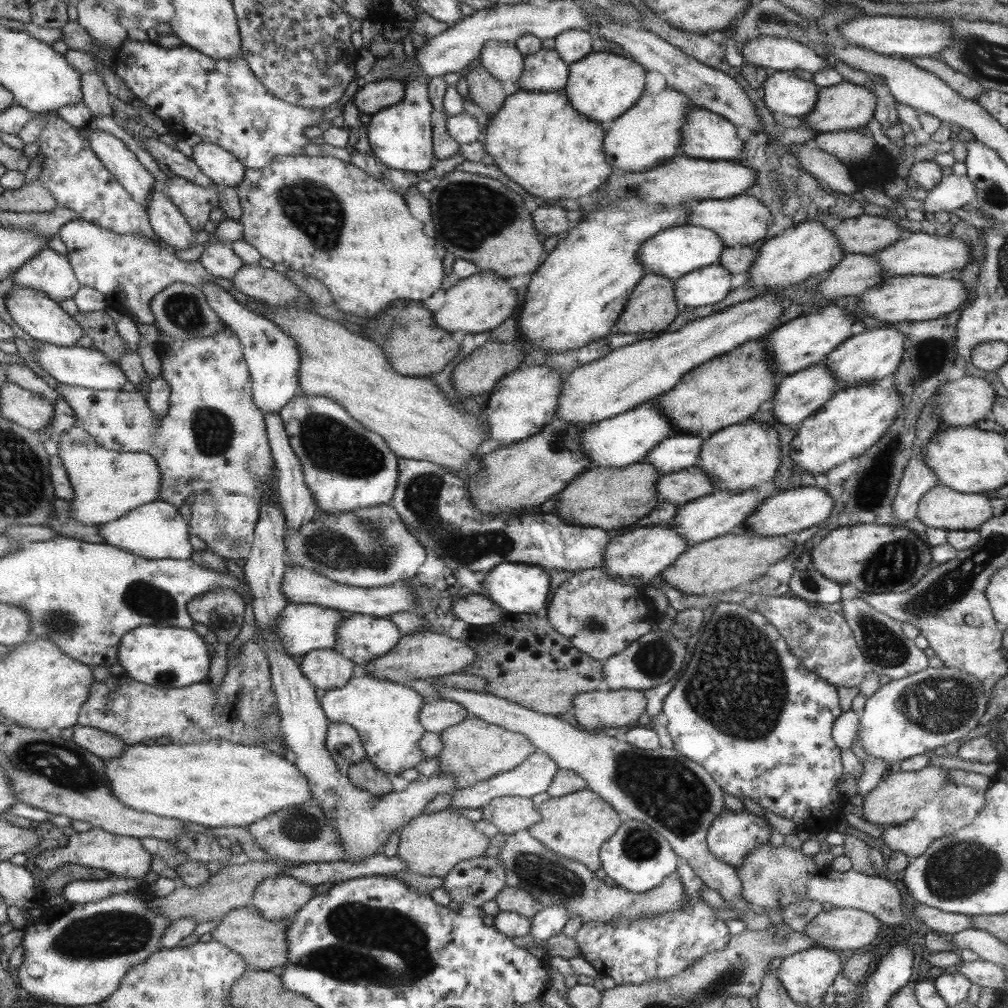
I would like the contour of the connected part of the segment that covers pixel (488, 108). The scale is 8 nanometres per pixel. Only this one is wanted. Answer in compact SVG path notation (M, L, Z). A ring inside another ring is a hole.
M483 67L471 69L464 76L467 84L468 98L477 104L489 116L495 114L503 104L505 92L502 83L495 80Z

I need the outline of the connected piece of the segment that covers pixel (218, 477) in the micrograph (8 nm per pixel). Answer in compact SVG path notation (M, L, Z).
M223 323L223 328L215 334L215 336L203 336L203 338L191 338L189 340L175 340L167 334L163 334L163 330L158 328L159 340L157 340L157 354L160 360L160 373L159 376L170 385L170 399L168 403L167 413L162 418L156 418L155 414L149 409L149 405L143 395L137 392L125 392L115 390L94 390L89 388L82 388L79 386L69 386L62 383L57 384L57 392L63 396L76 413L79 425L86 429L91 436L97 440L98 444L104 448L113 450L115 452L145 452L155 458L156 465L159 465L159 473L161 473L161 484L159 484L158 499L170 504L171 506L179 507L183 500L191 497L197 492L207 489L219 488L227 491L228 493L252 497L256 501L263 496L265 486L276 477L277 472L274 468L274 460L270 454L270 444L267 440L265 417L258 410L258 406L253 402L253 385L250 381L249 366L243 360L242 345L239 344L238 337L235 336L227 326Z

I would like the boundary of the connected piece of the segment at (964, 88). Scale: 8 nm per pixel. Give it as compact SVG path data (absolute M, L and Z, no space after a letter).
M904 56L901 58L905 59L905 61L910 61L913 65L923 68L924 70L936 75L953 91L956 91L965 99L973 99L983 90L983 88L981 88L975 80L967 78L965 74L961 74L961 72L957 72L957 70L955 71L952 68L949 68L949 66L947 66L944 62L935 58L928 56L923 56L921 58Z

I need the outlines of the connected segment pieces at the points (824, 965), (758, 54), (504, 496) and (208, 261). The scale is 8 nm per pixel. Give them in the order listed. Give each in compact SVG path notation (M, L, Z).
M811 947L786 956L780 962L777 977L781 987L795 1003L823 997L841 968L841 960L833 951Z
M760 37L741 45L743 60L768 71L809 72L815 74L829 67L820 53L789 38Z
M554 418L539 433L483 455L479 470L467 479L467 495L475 510L491 516L511 510L525 512L558 495L571 479L592 467L590 458L580 448L583 428Z
M221 242L204 244L198 261L211 276L217 278L228 278L244 265L241 258L233 253L230 245Z

